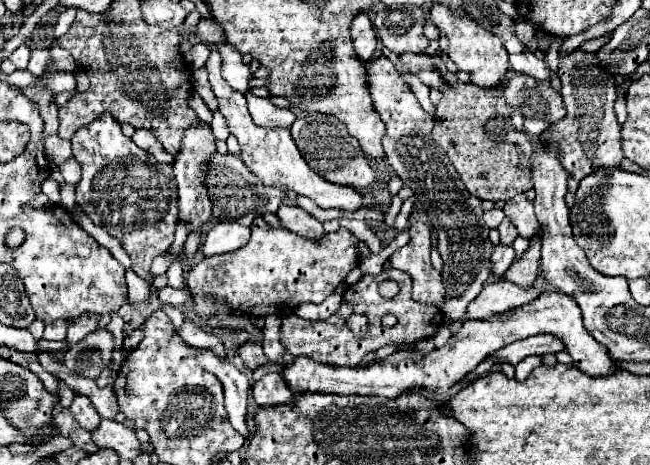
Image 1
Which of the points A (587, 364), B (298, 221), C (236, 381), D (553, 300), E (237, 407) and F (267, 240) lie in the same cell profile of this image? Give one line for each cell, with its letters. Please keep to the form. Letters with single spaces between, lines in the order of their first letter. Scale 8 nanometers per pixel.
A D
B
C E
F

